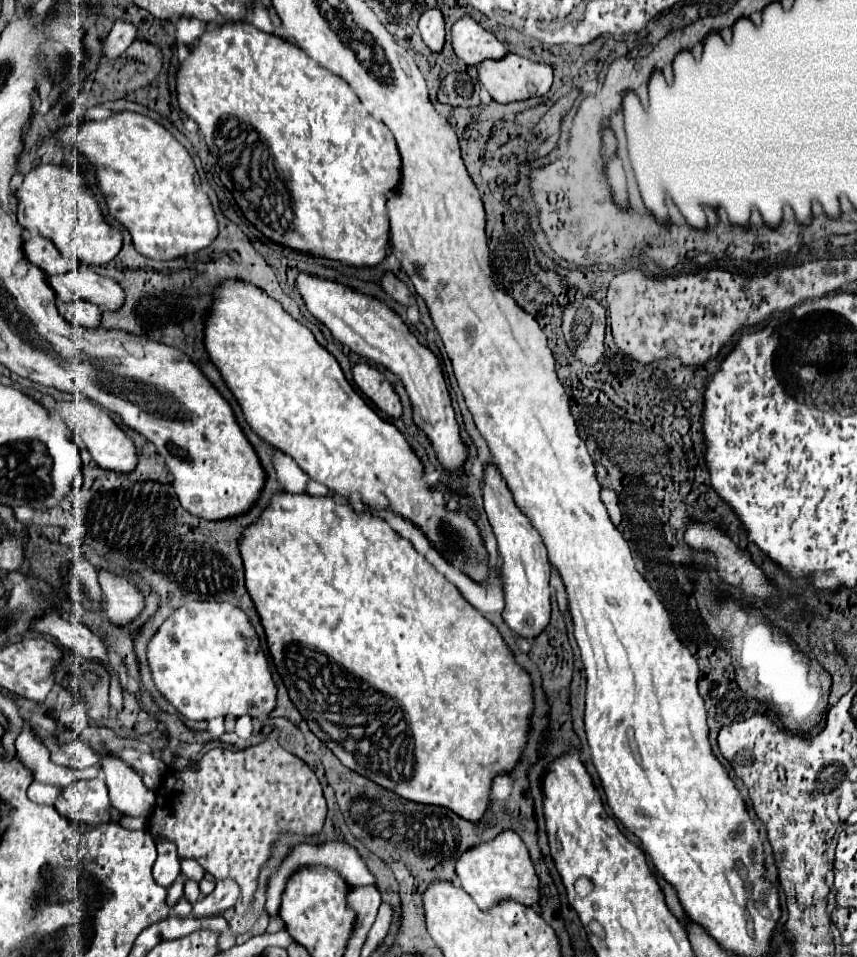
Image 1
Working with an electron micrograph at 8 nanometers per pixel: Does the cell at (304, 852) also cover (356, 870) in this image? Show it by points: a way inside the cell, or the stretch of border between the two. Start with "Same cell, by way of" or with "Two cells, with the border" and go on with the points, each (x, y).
Same cell, by way of (351, 860)

